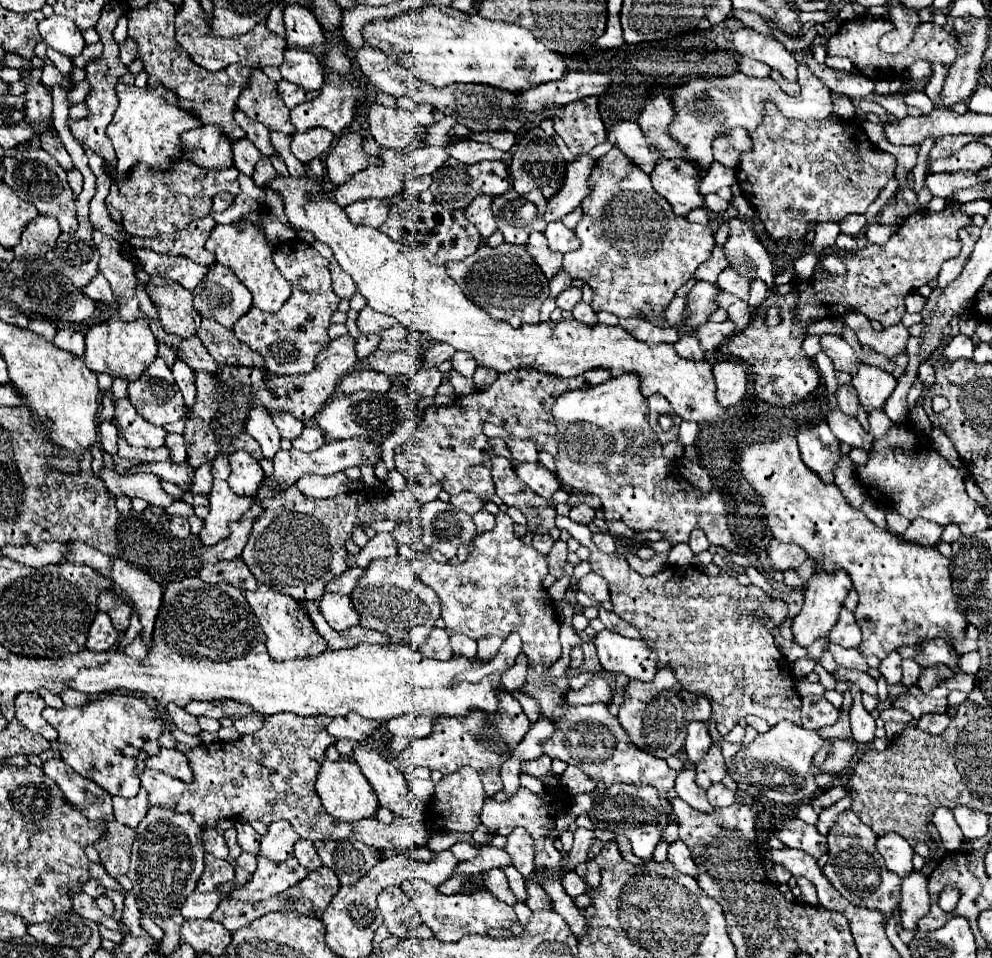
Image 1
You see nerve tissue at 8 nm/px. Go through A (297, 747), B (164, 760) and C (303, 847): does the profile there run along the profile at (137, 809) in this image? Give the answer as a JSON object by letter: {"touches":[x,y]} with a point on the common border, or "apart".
{"A":{"touches":[146,795]},"B":"apart","C":"apart"}

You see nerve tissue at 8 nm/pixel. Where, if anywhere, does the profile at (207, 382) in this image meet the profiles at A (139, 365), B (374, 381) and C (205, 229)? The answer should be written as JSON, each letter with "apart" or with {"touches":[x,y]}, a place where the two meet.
{"A":"apart","B":{"touches":[343,376]},"C":"apart"}

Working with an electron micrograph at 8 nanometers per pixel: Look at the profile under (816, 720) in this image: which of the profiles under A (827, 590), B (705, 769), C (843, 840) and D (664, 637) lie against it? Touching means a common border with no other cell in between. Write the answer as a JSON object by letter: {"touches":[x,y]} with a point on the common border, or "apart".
{"A":"apart","B":"apart","C":"apart","D":{"touches":[800,710]}}

